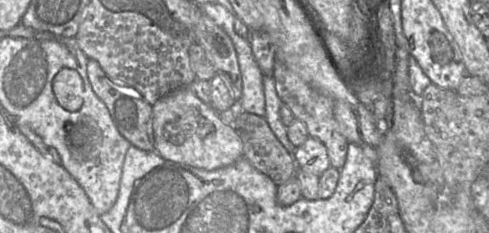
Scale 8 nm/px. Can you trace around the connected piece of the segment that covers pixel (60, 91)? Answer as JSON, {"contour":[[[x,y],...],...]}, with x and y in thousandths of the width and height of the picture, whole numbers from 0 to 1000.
{"contour":[[[127,292],[110,330],[106,386],[121,451],[133,472],[162,472],[172,429],[172,361],[164,318],[145,292]]]}

